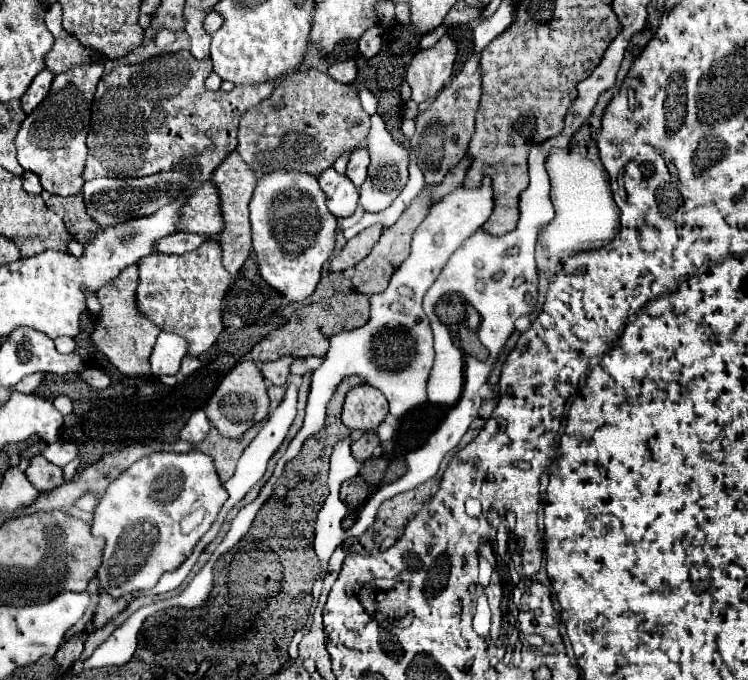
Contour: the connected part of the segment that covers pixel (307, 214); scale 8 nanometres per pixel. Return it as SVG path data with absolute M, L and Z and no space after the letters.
M274 171L260 177L250 201L252 249L262 279L290 303L308 299L320 279L322 267L334 253L336 217L326 207L326 197L314 175Z

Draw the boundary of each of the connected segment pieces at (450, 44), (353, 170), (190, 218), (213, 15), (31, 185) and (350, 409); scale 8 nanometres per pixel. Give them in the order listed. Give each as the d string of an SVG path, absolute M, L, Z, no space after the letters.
M444 35L434 47L418 51L406 71L406 81L412 87L412 101L424 103L440 93L452 75L456 59L456 41Z
M358 147L358 149L354 149L350 153L346 175L348 175L348 179L352 179L352 183L356 187L360 187L364 183L366 171L368 171L368 163L370 163L370 157L368 157L368 151L364 147Z
M206 181L182 207L180 231L198 235L218 235L224 229L218 189L214 181Z
M210 11L208 15L206 15L206 21L204 21L204 27L206 27L206 31L212 35L214 31L218 31L220 27L222 27L222 15L220 13L216 13L216 11Z
M24 171L24 175L22 175L22 185L24 185L24 189L28 191L28 193L42 193L42 185L40 185L40 179L36 177L36 173L32 173L32 171Z
M358 385L350 389L346 395L342 423L348 429L376 431L376 427L384 421L386 413L388 413L386 397L370 385Z

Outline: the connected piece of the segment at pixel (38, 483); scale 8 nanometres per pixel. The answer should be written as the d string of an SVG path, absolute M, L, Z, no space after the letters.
M34 457L30 459L30 465L26 469L26 477L28 481L38 489L38 491L50 491L50 489L56 489L58 485L64 483L64 477L62 477L62 469L56 467L54 463L46 461L44 457Z

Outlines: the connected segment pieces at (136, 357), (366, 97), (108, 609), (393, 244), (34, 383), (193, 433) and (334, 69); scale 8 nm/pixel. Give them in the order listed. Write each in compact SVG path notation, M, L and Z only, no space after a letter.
M138 265L128 267L112 285L100 289L98 301L102 303L102 313L96 317L96 327L92 333L92 341L96 347L110 359L112 365L118 367L128 377L138 377L138 375L150 375L150 365L148 357L154 349L156 337L160 329L148 321L138 311L136 305L136 287L138 287Z
M362 87L360 91L358 91L358 97L360 97L360 101L362 101L362 107L369 115L374 115L376 113L376 97L366 89L366 87Z
M100 593L100 603L96 607L96 615L94 615L94 625L96 629L104 627L112 617L116 617L120 611L124 611L128 605L126 599L112 599L108 593Z
M424 189L424 191L412 201L412 205L402 213L402 217L382 233L382 237L380 237L380 241L376 243L376 247L372 249L372 253L370 253L362 263L358 263L358 265L354 267L352 291L364 293L364 295L372 295L372 293L380 293L384 287L388 287L388 281L390 281L390 277L392 277L392 271L396 271L396 269L402 265L402 261L408 257L408 253L410 253L412 233L416 231L416 227L418 227L420 221L424 219L424 215L426 215L426 211L428 211L428 205L430 205L430 199L428 199L428 191Z
M38 373L38 375L28 375L28 377L24 377L14 389L20 391L20 393L32 393L32 391L40 385L42 379L44 379L44 375L40 375L40 373Z
M196 411L196 413L188 419L188 423L184 425L184 429L182 429L182 433L180 433L180 439L198 445L198 443L208 435L208 431L210 431L210 421L208 421L206 413L204 413L204 411Z
M352 59L342 61L342 63L334 63L328 69L328 75L340 83L352 83L356 79L356 63Z

